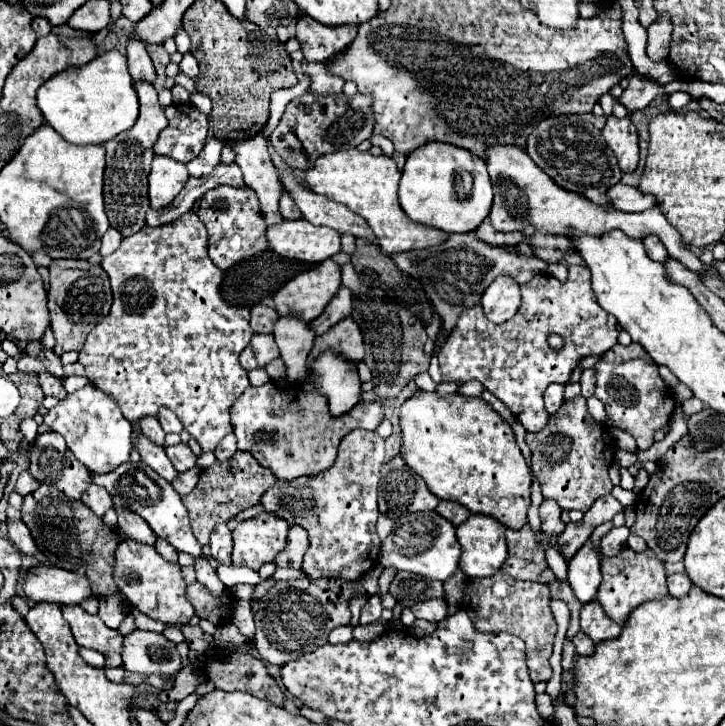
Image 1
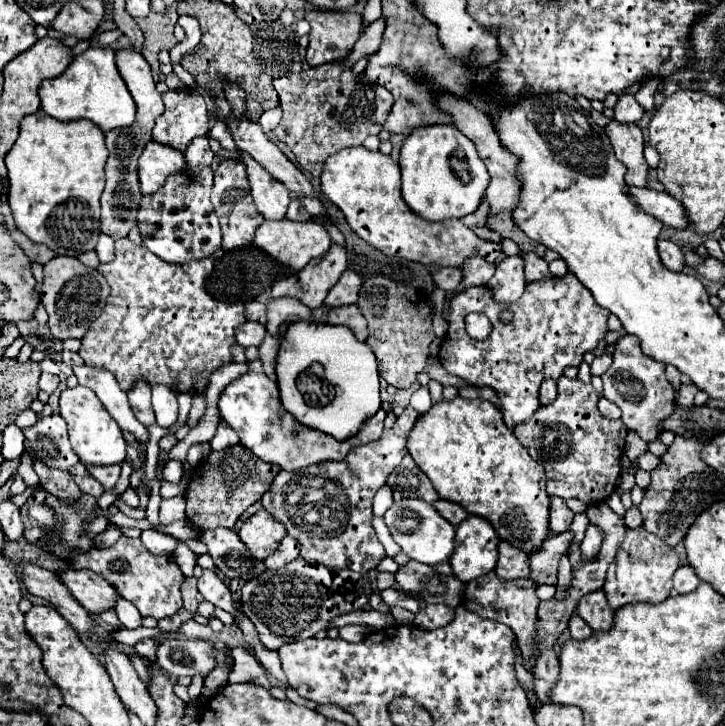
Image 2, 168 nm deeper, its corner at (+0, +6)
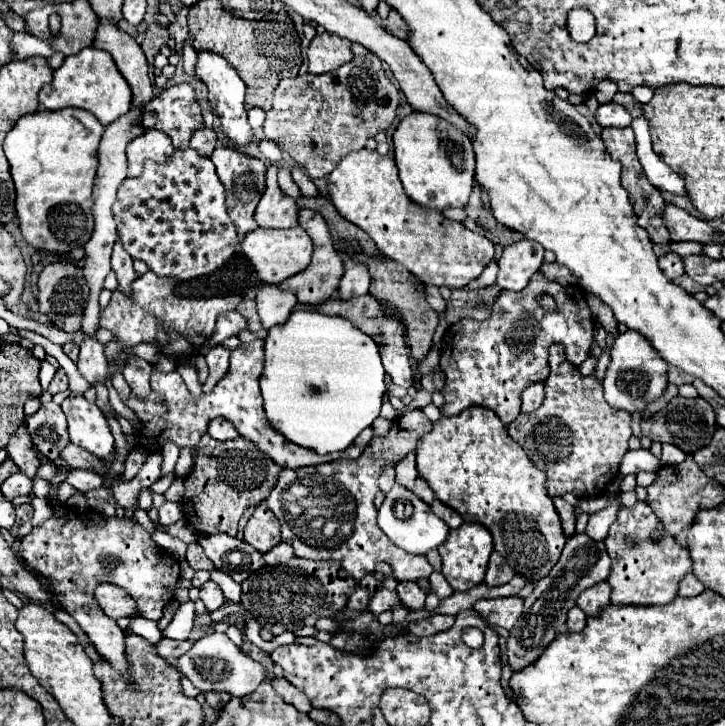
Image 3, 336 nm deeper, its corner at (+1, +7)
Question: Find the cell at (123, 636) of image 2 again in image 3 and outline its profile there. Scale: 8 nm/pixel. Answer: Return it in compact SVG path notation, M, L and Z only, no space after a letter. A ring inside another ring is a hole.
M188 600L184 602L176 614L174 614L174 620L170 622L170 626L164 630L164 636L166 638L176 638L176 640L186 640L190 638L190 630L194 626L194 602ZM184 606L184 608L182 608Z

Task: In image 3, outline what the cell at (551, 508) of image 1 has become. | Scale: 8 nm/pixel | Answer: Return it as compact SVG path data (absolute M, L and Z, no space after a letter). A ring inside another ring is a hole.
M554 498L554 504L556 504L556 510L560 514L560 520L562 520L562 528L564 528L564 534L570 538L574 534L574 522L576 522L576 508L568 502L564 502L562 498Z

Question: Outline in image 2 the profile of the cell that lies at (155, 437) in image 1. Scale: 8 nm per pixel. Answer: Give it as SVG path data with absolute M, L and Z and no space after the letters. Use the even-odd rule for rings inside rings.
M137 383L135 389L131 389L131 393L129 393L129 405L131 405L135 417L145 427L155 425L155 413L153 413L153 407L151 407L151 389L149 389L149 385Z

